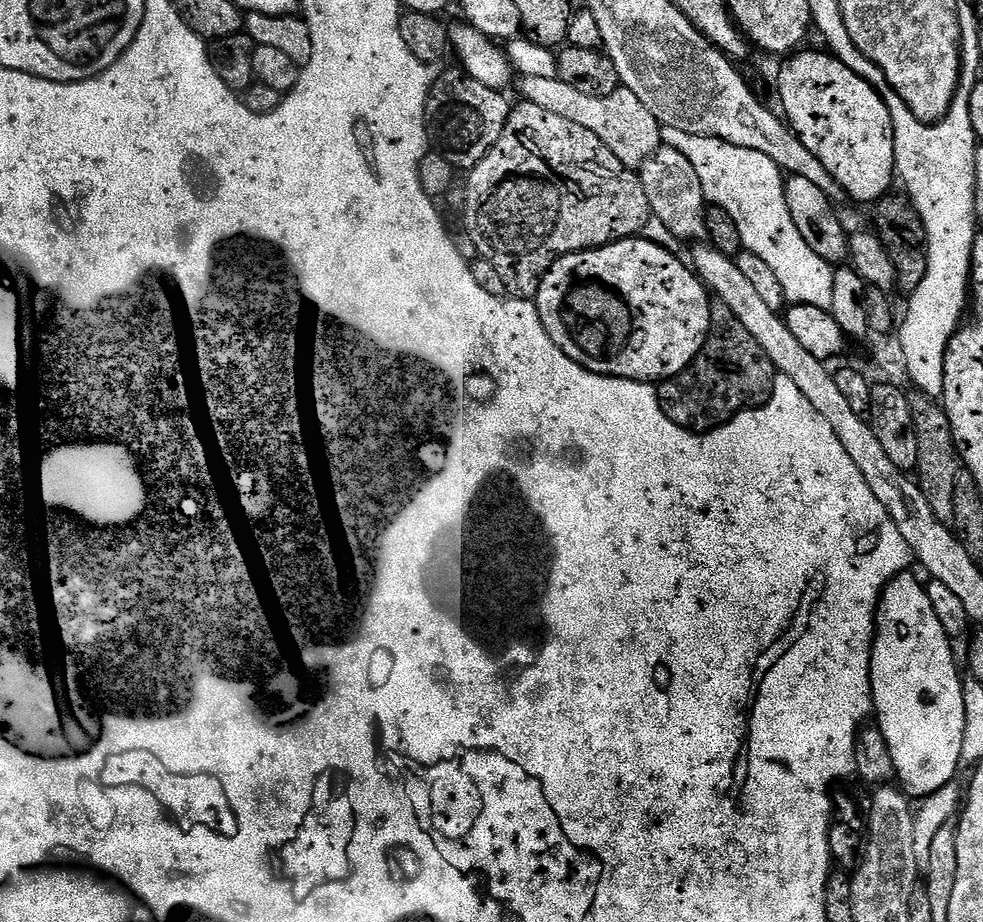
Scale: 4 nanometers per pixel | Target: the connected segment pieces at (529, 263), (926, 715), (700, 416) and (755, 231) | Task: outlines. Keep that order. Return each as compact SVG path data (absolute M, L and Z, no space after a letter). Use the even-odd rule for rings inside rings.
M527 102L513 107L508 114L508 121L502 130L502 138L494 142L492 149L482 157L476 167L467 173L468 176L468 212L466 211L466 227L472 237L472 247L478 253L479 259L490 262L498 270L498 274L504 283L505 293L516 298L535 297L540 289L540 283L550 266L559 256L565 256L571 252L587 252L589 248L605 248L616 240L630 240L641 235L640 232L647 226L652 216L650 202L646 202L646 190L642 190L642 182L639 175L633 169L627 168L612 151L586 126L578 126L578 122L570 122L570 118L562 118L553 114L551 110L542 110L542 106L534 106Z
M912 574L894 577L885 586L876 609L876 638L872 641L872 706L875 712L875 723L886 738L886 746L890 750L890 758L894 758L894 766L896 767L895 779L898 781L899 787L912 798L915 798L915 796L932 796L935 792L942 791L955 778L956 771L961 771L962 768L960 759L962 758L964 731L966 730L965 681L963 679L960 680L960 672L956 669L956 656L952 653L952 644L953 641L946 634L946 630L942 630L942 622L938 622L938 614L934 614L934 606L930 606L927 587L923 583L919 584L912 577Z
M712 300L712 321L702 350L692 364L656 388L656 397L670 422L697 434L707 433L728 423L737 412L762 408L772 396L778 373L766 358L766 350L734 318L730 306Z
M664 128L662 140L667 147L682 150L682 154L690 158L694 170L698 170L698 178L702 178L705 201L730 214L738 226L743 247L758 254L758 258L774 270L778 282L782 282L785 301L789 305L809 304L831 309L833 265L814 254L814 250L806 246L806 238L798 234L798 226L794 226L794 218L790 218L790 206L786 206L785 177L779 166L766 158L766 154L758 154L758 150L746 150L713 136L691 136L682 130Z

